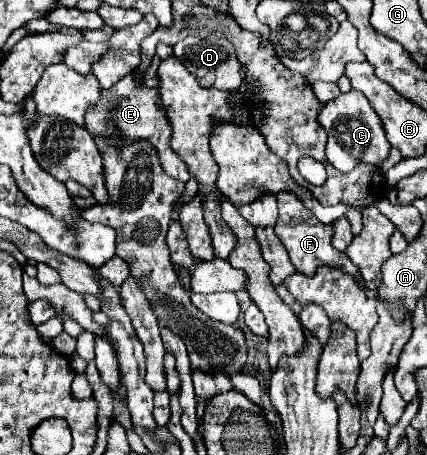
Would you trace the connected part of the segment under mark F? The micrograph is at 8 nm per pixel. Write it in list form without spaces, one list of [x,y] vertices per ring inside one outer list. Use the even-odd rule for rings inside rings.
[[[280,191],[278,195],[278,223],[276,223],[276,235],[282,241],[282,245],[288,251],[288,257],[292,261],[292,265],[296,267],[296,271],[304,273],[304,275],[314,275],[316,269],[320,265],[330,265],[330,267],[344,267],[346,263],[350,263],[350,259],[332,247],[332,235],[334,235],[334,227],[332,225],[324,225],[320,223],[310,209],[306,209],[302,205],[302,201],[288,191]]]

